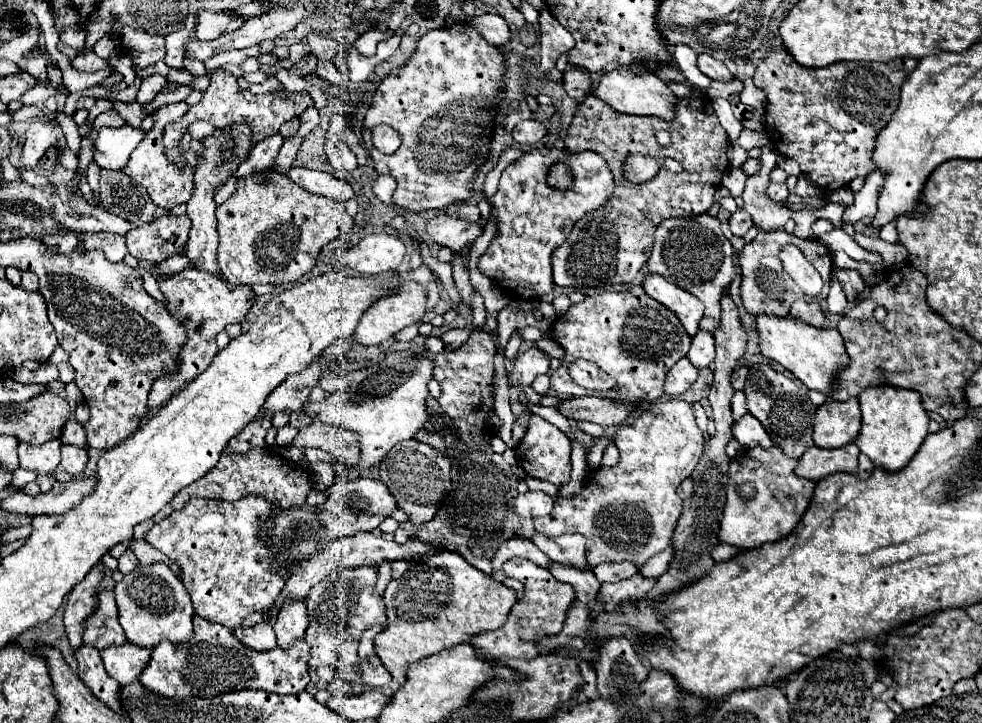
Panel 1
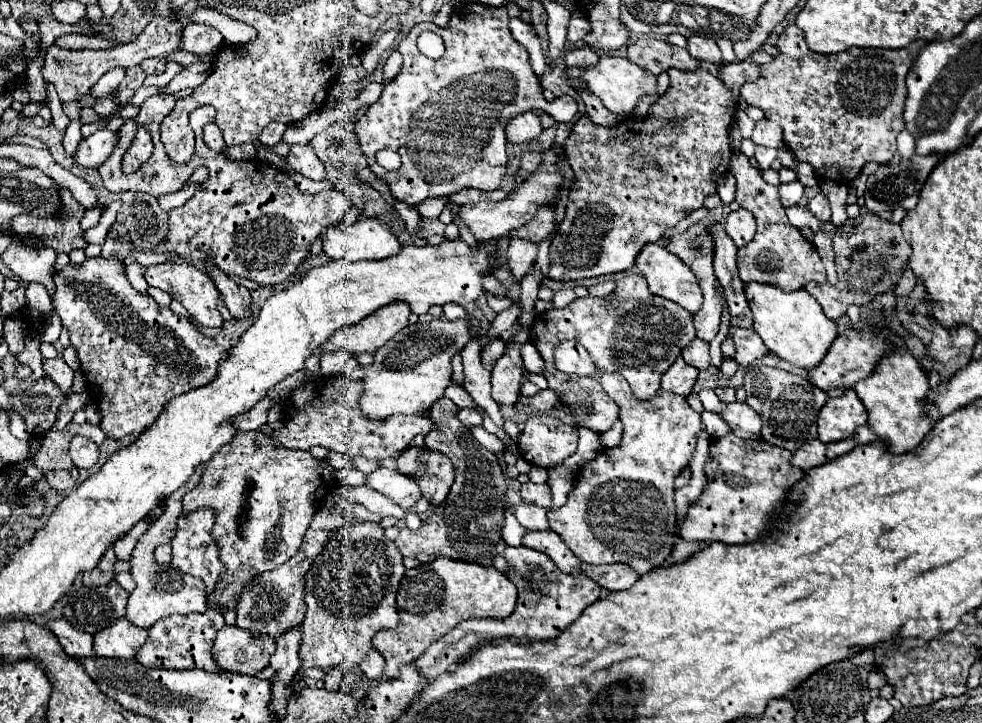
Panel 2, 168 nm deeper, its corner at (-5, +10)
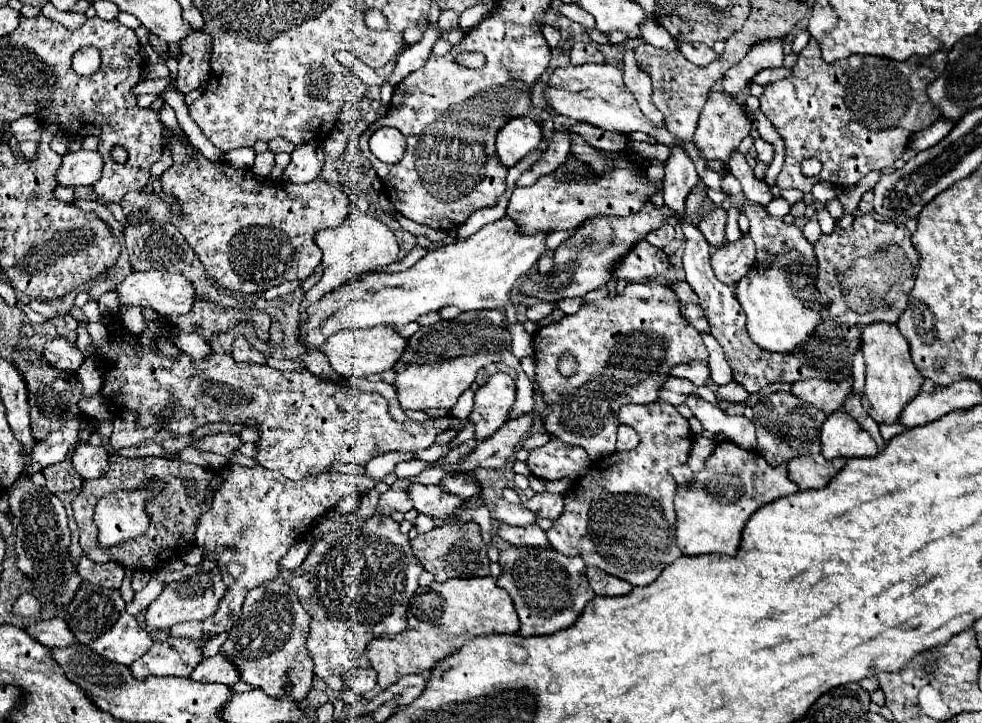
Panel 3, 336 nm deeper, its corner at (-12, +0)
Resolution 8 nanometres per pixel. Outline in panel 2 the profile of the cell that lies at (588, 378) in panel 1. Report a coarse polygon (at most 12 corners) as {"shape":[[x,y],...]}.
{"shape":[[588,350],[556,368],[620,406],[622,442],[580,468],[550,528],[588,564],[658,568],[676,542],[674,478],[702,418],[638,402]]}

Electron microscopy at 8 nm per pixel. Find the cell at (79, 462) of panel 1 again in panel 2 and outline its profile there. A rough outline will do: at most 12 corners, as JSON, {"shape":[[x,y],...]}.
{"shape":[[74,436],[70,458],[76,468],[92,468],[98,462],[98,446]]}

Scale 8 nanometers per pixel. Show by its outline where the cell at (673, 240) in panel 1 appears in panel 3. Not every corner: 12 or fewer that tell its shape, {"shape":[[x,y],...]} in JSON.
{"shape":[[703,334],[709,350],[711,380],[719,386],[733,382],[721,344]]}

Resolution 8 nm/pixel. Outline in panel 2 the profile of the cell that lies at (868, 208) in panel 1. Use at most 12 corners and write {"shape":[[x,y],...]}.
{"shape":[[906,130],[898,134],[898,152],[902,158],[914,156],[914,138]]}

